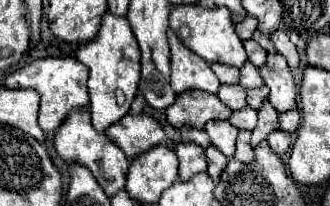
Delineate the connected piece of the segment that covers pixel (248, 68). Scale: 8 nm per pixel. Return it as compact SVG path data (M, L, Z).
M245 62L241 66L241 80L239 80L239 84L243 88L259 88L259 86L263 86L263 78L261 78L259 70L251 62Z

